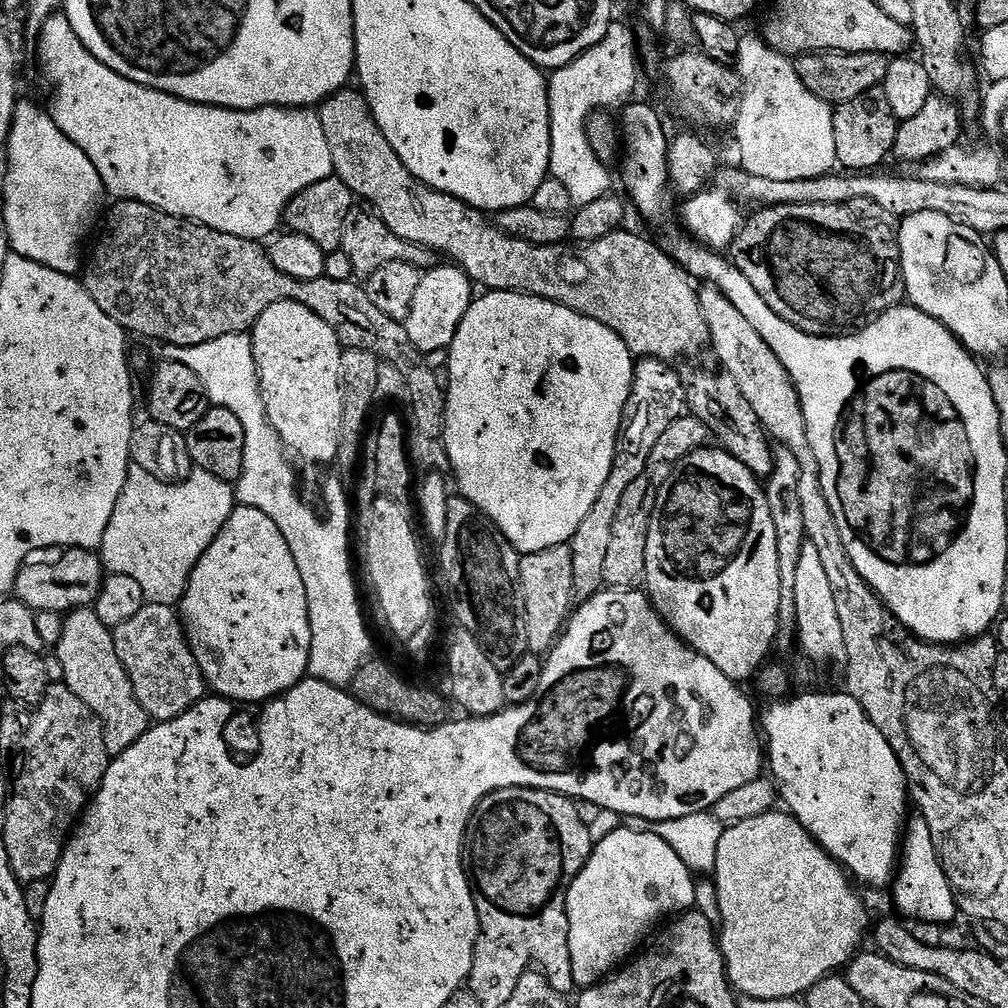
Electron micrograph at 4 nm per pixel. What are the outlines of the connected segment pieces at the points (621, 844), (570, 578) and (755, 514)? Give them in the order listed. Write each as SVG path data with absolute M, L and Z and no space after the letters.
M621 826L597 843L586 866L568 888L568 945L572 959L573 985L580 990L589 988L600 983L613 970L619 969L645 943L644 935L663 916L672 918L693 907L695 885L694 873L688 869L686 862L682 862L682 858L678 858L678 854L674 854L674 850L670 850L670 846L666 846L666 842L662 842L662 838L652 832L635 832Z
M568 544L550 550L529 552L520 557L520 585L524 595L526 642L529 653L544 654L563 633L574 608L574 558Z
M705 446L694 450L686 458L682 458L673 468L670 478L662 486L658 494L658 502L654 506L654 514L650 518L650 534L646 538L646 570L643 583L656 611L665 624L687 642L698 654L710 658L726 678L737 682L751 681L764 667L768 656L774 652L776 637L780 630L780 575L778 574L778 533L774 530L774 518L770 514L770 502L764 493L764 484L719 446Z

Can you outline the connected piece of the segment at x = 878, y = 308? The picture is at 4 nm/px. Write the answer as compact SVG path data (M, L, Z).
M777 204L761 207L757 212L760 212L757 216L752 216L749 220L747 217L741 223L740 233L732 239L730 245L730 259L738 270L742 270L742 274L746 274L754 290L762 294L766 306L770 306L774 314L790 322L790 326L798 326L798 330L811 336L843 336L871 324L876 317L897 307L905 299L904 278L900 274L900 246L893 229L891 232L888 228L878 228L882 226L877 226L875 223L858 221L843 204Z

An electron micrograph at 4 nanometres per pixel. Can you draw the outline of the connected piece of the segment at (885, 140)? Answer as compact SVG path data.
M883 87L866 90L866 94L850 98L850 102L835 105L832 117L836 163L841 169L848 168L844 170L852 174L864 174L869 170L879 169L876 167L887 156L893 155L898 121L894 110L890 110L890 102L886 99Z

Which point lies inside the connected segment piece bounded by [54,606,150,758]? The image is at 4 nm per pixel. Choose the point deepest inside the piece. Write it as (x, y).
(92, 669)

